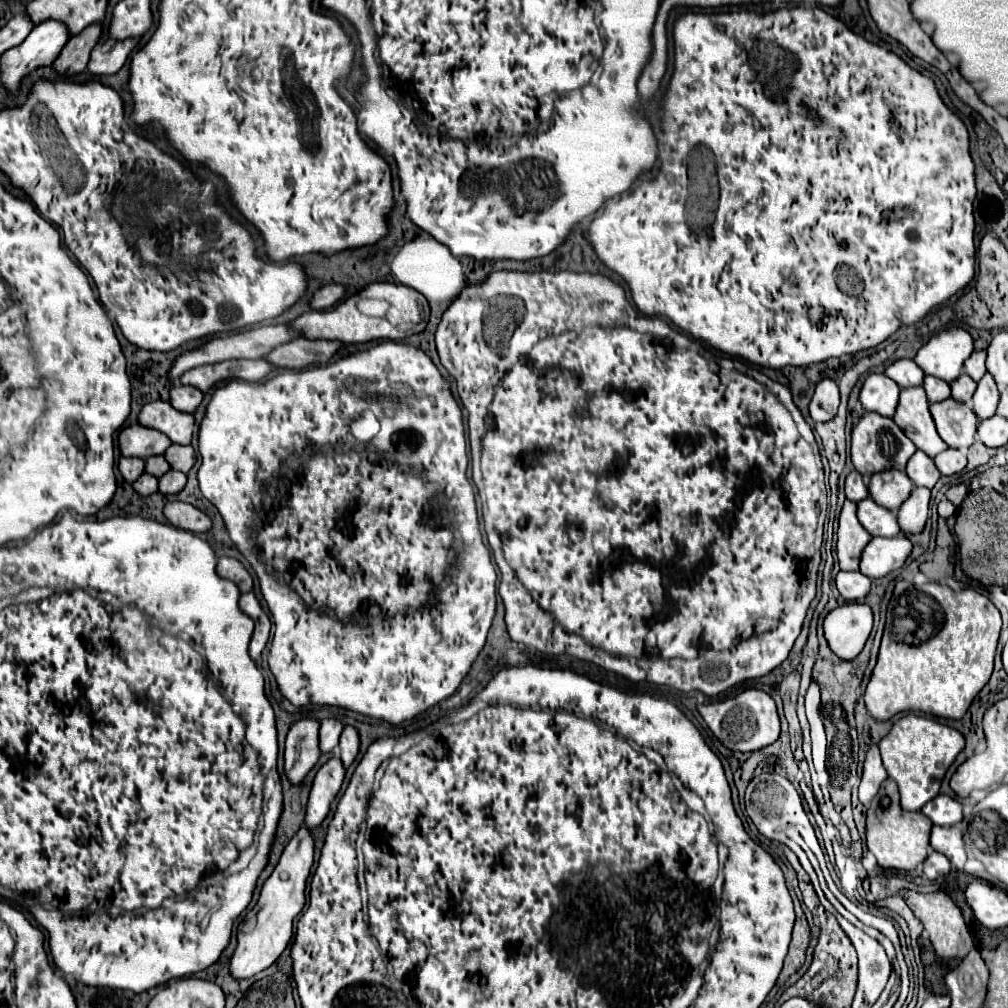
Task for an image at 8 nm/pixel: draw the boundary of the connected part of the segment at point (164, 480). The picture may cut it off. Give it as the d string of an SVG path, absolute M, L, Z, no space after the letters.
M169 470L167 474L163 474L159 478L159 492L167 494L167 496L177 494L185 488L185 484L187 484L187 474L177 472L177 470Z

